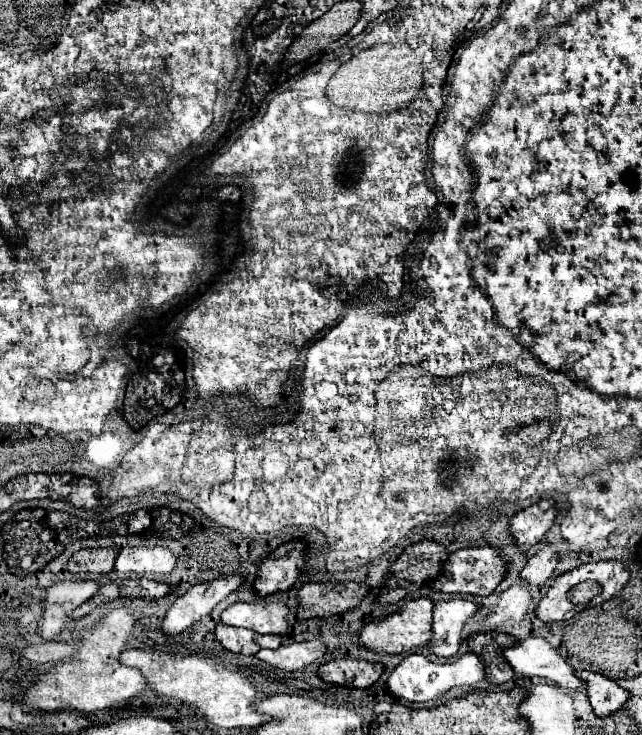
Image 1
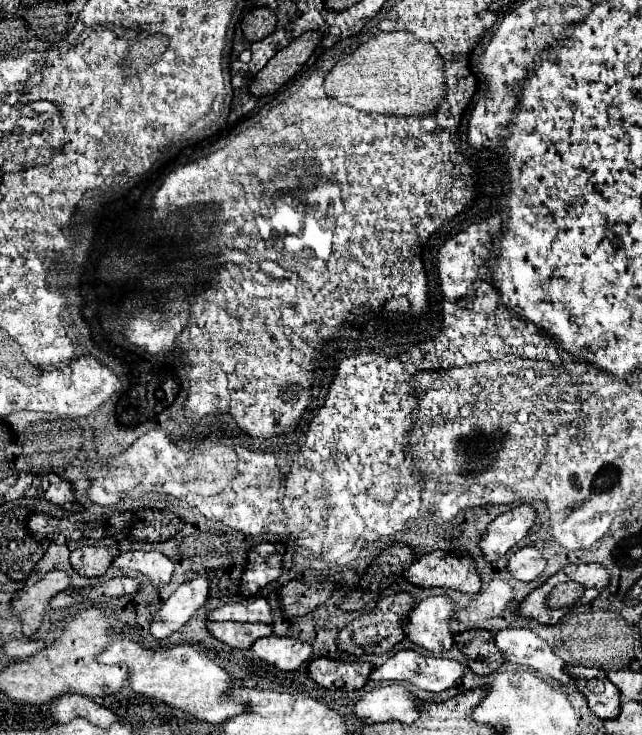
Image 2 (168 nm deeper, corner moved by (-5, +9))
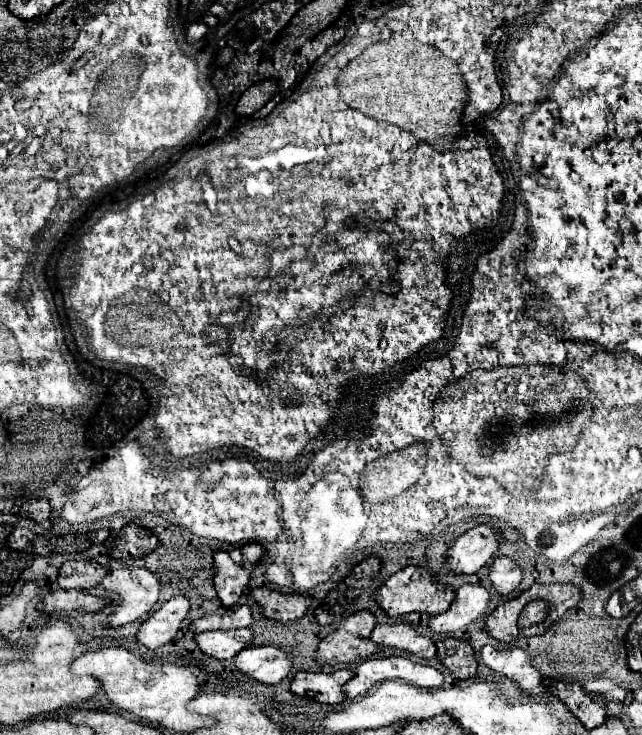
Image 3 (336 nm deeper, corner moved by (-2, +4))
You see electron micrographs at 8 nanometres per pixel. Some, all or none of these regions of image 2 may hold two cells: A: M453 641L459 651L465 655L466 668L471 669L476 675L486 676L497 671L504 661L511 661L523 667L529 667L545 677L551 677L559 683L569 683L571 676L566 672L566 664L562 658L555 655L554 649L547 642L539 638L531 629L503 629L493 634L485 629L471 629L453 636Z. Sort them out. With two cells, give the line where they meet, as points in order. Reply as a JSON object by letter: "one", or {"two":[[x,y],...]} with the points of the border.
{"A":{"two":[[494,634],[494,645],[504,660]]}}

